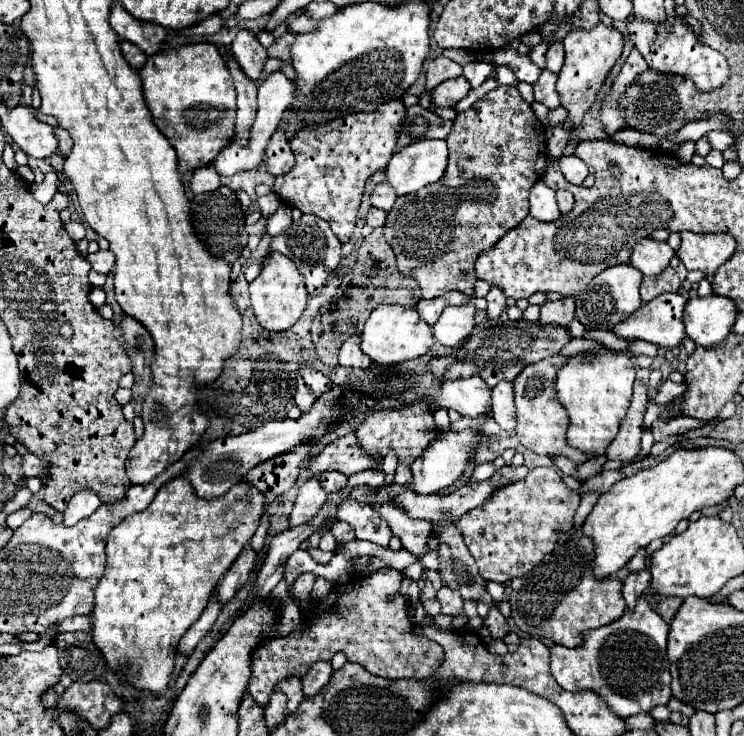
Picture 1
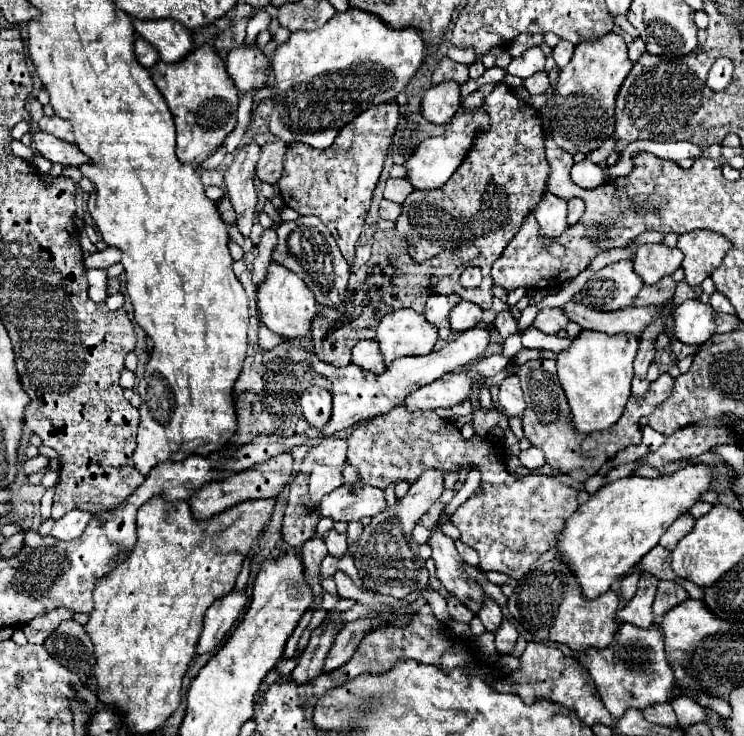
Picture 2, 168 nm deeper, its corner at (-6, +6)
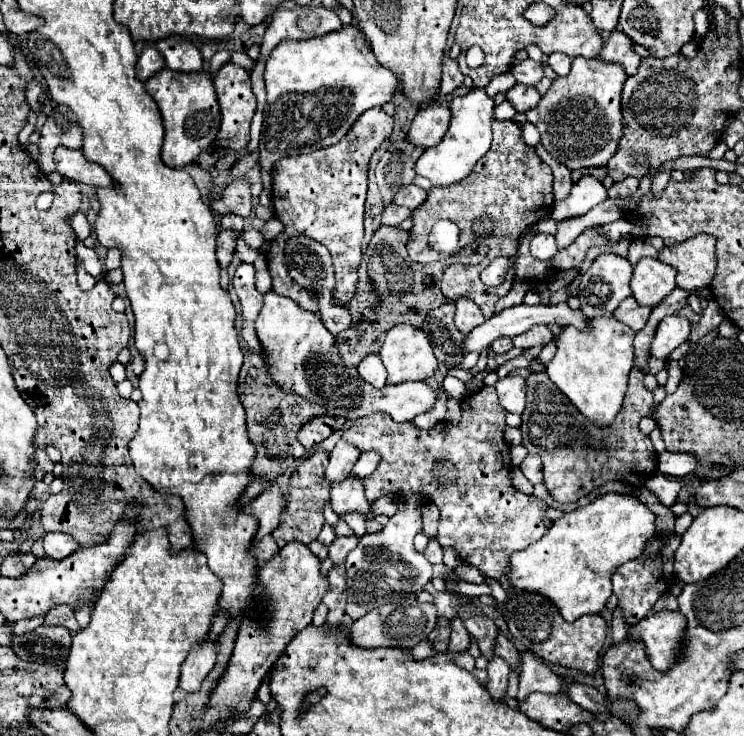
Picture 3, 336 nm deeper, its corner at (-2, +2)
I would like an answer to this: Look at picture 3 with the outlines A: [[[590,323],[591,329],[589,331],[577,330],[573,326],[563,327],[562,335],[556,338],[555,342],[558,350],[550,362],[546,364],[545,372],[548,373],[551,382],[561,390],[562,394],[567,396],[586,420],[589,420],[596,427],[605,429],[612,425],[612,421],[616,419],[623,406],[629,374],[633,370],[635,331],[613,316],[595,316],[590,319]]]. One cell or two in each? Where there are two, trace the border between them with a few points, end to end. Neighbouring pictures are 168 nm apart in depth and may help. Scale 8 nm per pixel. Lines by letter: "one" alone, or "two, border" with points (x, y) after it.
A: one

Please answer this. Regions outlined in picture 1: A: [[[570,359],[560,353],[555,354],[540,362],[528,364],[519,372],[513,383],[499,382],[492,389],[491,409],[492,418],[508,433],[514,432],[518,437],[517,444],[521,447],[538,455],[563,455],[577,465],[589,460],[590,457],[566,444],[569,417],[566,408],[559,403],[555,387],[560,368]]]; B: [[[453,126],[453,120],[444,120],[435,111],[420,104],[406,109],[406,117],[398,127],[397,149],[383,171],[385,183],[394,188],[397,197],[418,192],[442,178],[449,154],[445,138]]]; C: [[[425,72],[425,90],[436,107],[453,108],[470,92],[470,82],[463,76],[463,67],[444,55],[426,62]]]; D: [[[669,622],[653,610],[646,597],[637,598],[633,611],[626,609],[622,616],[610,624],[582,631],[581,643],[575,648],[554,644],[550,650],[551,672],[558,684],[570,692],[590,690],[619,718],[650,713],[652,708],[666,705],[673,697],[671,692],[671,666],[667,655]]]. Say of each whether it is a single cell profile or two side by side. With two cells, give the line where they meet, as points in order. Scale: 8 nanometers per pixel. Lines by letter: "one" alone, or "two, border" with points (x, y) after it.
A: two, border (513, 383), (516, 418), (514, 431)
B: two, border (444, 139), (422, 138), (396, 150)
C: two, border (462, 75), (460, 74), (442, 81), (431, 93)
D: one

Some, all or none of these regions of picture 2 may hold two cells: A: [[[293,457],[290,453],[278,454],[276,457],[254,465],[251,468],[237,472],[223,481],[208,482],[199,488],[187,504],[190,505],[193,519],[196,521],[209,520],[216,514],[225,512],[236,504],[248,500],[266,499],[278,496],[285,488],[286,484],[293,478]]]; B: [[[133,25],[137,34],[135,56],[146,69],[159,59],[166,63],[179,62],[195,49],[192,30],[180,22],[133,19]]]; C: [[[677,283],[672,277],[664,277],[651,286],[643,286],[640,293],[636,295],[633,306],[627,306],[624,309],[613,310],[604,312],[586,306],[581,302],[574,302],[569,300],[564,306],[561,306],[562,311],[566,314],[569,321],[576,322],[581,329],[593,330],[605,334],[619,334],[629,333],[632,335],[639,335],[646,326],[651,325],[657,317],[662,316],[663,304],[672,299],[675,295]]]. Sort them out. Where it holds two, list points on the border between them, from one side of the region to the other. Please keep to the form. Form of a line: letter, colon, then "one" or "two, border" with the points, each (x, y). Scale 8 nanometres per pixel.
A: one
B: two, border (137, 37), (142, 37), (148, 41), (160, 58)
C: two, border (633, 306), (648, 305), (662, 306)

